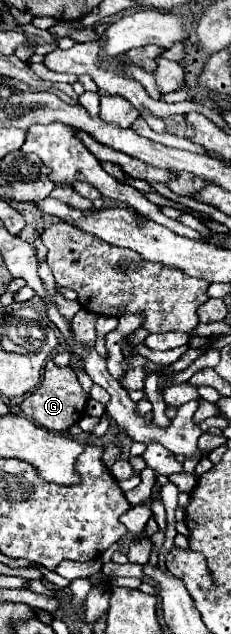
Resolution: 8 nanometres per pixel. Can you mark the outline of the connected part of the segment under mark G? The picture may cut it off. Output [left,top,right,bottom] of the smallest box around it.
[20,360,88,432]

